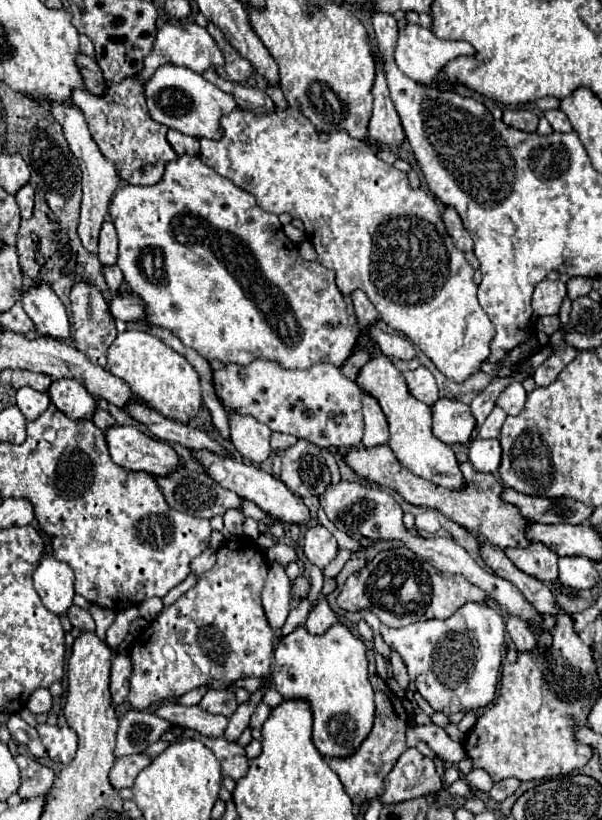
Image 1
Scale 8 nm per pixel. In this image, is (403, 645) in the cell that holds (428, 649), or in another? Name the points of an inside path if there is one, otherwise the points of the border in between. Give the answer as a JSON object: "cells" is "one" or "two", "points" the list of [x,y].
{"cells":"one","points":[[405,652]]}

